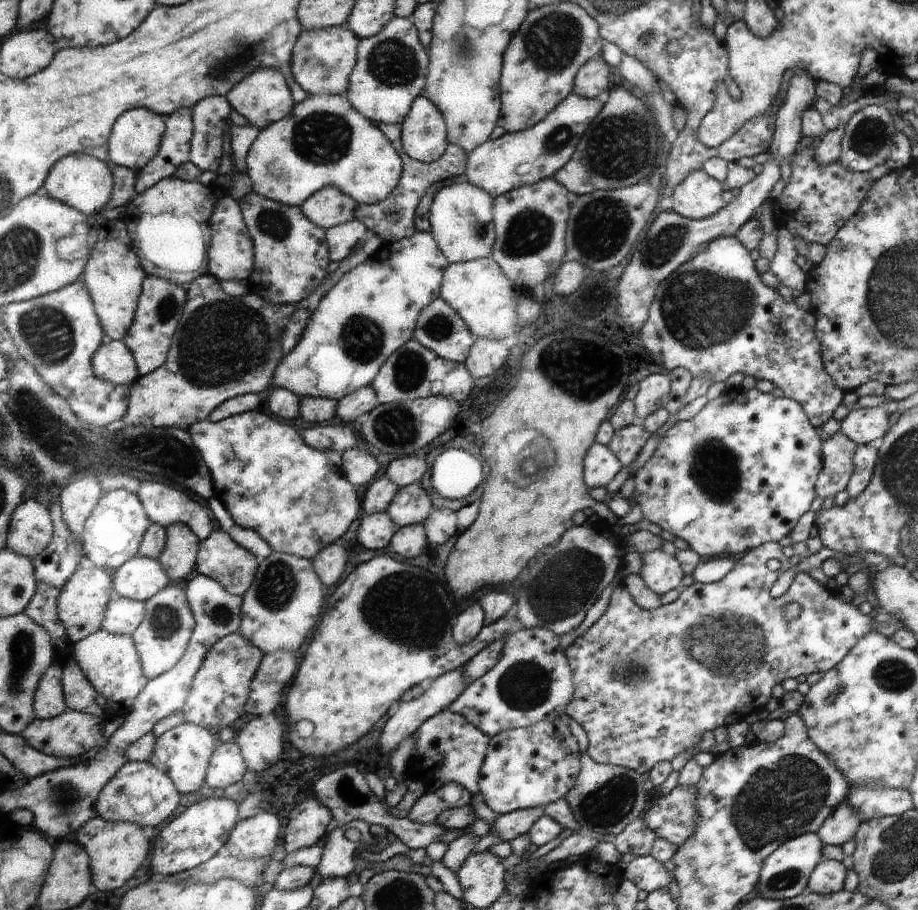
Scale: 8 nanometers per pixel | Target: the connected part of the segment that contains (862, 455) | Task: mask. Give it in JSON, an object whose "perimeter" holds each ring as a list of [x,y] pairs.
{"perimeter":[[[877,444],[857,448],[857,452],[853,454],[853,474],[851,474],[851,478],[845,486],[845,492],[849,494],[849,500],[857,498],[865,490],[865,486],[871,480],[875,462],[877,462]]]}

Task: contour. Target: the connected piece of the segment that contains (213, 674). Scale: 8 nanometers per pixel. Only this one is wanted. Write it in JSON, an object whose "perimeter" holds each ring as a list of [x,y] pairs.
{"perimeter":[[[241,632],[219,640],[219,644],[209,650],[203,668],[199,670],[199,676],[191,688],[191,696],[183,708],[187,722],[217,732],[219,728],[231,728],[231,724],[241,720],[245,716],[245,702],[251,700],[251,680],[255,680],[263,658],[265,652],[251,644]]]}

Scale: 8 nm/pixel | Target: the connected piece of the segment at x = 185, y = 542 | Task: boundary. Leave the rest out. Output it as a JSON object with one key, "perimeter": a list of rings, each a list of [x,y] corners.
{"perimeter":[[[175,524],[169,528],[167,550],[159,558],[163,570],[171,578],[169,586],[185,586],[197,574],[199,550],[201,538],[187,524]]]}

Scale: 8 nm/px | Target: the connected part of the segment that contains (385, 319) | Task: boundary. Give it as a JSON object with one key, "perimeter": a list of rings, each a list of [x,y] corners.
{"perimeter":[[[417,230],[409,238],[389,242],[385,258],[375,256],[373,260],[363,262],[361,266],[347,272],[343,280],[339,280],[337,286],[327,292],[327,296],[321,300],[321,306],[317,306],[313,312],[299,346],[279,364],[271,384],[273,390],[291,390],[299,398],[313,396],[343,400],[345,396],[351,396],[351,392],[359,392],[361,388],[371,386],[387,360],[391,360],[395,352],[415,338],[423,310],[443,296],[443,284],[449,268],[451,260],[441,250],[433,232]]]}

